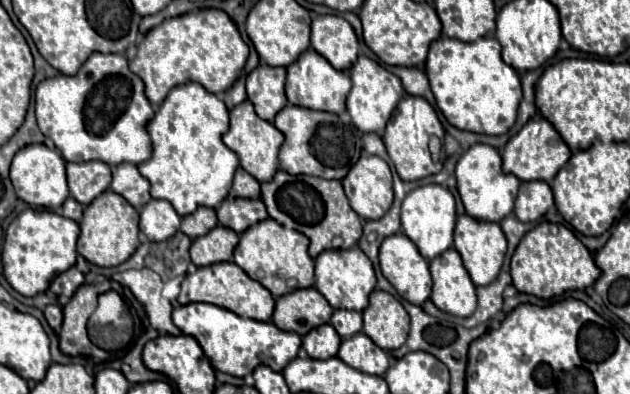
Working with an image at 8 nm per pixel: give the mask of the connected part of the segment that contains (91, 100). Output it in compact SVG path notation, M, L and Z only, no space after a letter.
M92 53L76 75L48 77L36 87L36 119L40 131L50 137L56 149L66 161L104 161L108 165L118 163L142 163L150 159L152 145L144 129L146 121L154 117L154 109L144 95L144 81L130 71L128 59L118 53Z

